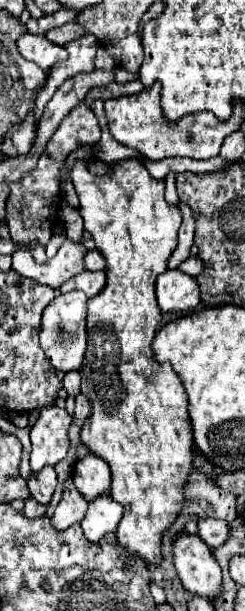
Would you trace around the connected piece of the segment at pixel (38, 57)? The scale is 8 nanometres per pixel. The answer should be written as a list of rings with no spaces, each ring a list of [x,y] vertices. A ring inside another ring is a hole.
[[[22,34],[18,38],[18,50],[26,60],[44,68],[44,72],[50,70],[54,64],[60,64],[68,58],[66,48],[62,48],[58,44],[52,44],[50,40],[46,40],[46,36]]]

